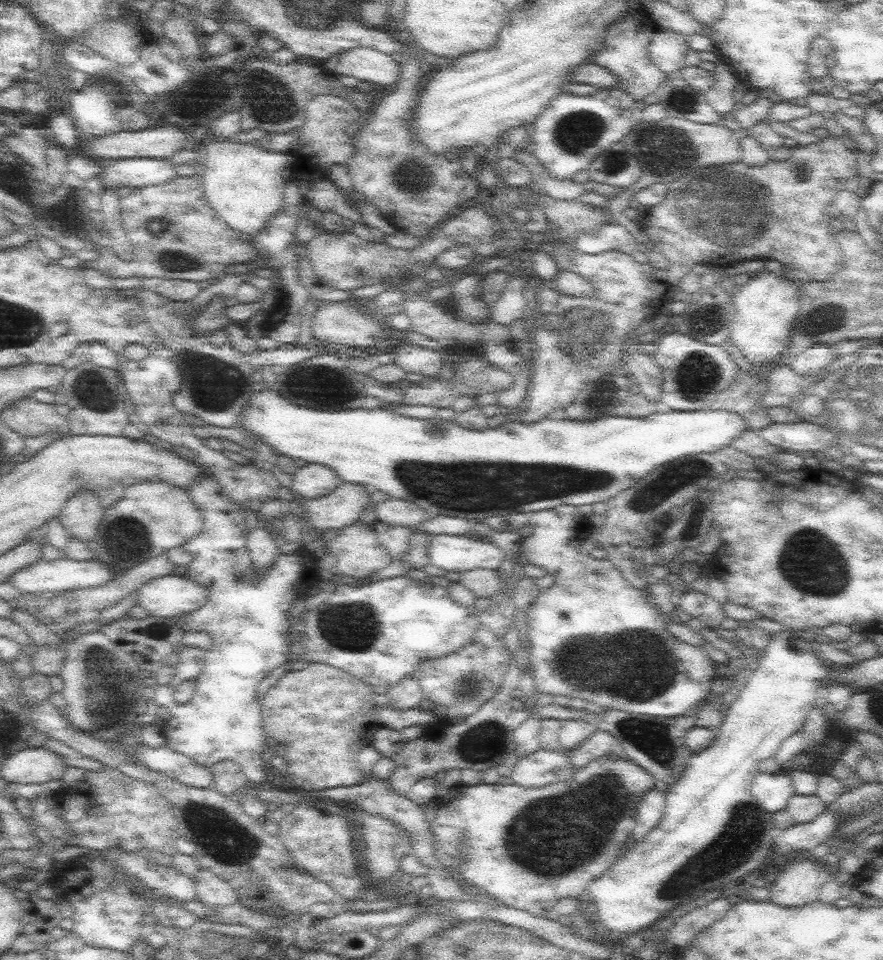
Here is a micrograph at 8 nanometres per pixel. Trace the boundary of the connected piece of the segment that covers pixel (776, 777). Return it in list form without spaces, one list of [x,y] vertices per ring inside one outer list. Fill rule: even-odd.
[[[776,771],[772,774],[768,772],[756,774],[756,778],[754,778],[751,784],[751,793],[756,801],[758,801],[760,808],[766,810],[766,812],[775,813],[787,808],[788,802],[796,794],[796,791],[791,775],[780,774],[780,771]]]

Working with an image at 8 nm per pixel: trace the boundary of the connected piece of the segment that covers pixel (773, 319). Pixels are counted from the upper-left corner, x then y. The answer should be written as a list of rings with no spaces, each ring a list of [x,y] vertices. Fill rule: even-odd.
[[[772,272],[757,274],[746,284],[735,288],[735,317],[732,324],[732,340],[754,364],[772,364],[792,342],[794,320],[801,309],[802,290],[798,281],[780,278]]]

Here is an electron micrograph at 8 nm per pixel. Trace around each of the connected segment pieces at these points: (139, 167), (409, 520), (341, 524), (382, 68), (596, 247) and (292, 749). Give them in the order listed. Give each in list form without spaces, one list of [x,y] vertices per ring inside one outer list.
[[[162,158],[122,159],[106,163],[106,167],[98,174],[103,188],[122,188],[130,186],[132,189],[160,185],[178,176],[175,165]]]
[[[389,499],[378,504],[373,503],[373,505],[375,505],[377,521],[384,522],[389,526],[404,526],[413,529],[416,524],[423,524],[425,520],[429,520],[429,518],[426,518],[426,512],[424,512],[424,510],[420,510],[414,502]]]
[[[343,483],[327,496],[305,503],[305,519],[313,531],[339,530],[358,522],[371,503],[370,488],[356,483]]]
[[[354,48],[340,53],[339,56],[335,72],[355,76],[363,82],[376,82],[393,88],[402,75],[399,62],[374,48]]]
[[[608,222],[600,225],[594,233],[578,233],[576,248],[586,254],[600,254],[606,251],[620,251],[631,255],[639,250],[640,244],[624,226],[618,222]]]
[[[310,662],[309,666],[306,666],[303,670],[289,670],[275,685],[271,686],[268,691],[262,695],[262,718],[264,720],[264,732],[268,734],[267,738],[274,738],[279,743],[280,752],[287,761],[287,772],[285,777],[292,780],[293,786],[298,786],[298,788],[302,788],[302,790],[307,791],[319,791],[339,786],[361,785],[361,783],[365,780],[365,777],[358,764],[359,752],[366,746],[372,745],[376,730],[383,726],[382,722],[380,722],[380,717],[378,717],[378,706],[376,705],[376,702],[374,702],[374,696],[376,696],[376,691],[374,691],[374,686],[370,683],[356,678],[356,676],[351,675],[349,672],[346,672],[341,668],[336,668],[335,666],[330,666],[329,664],[322,662]]]

